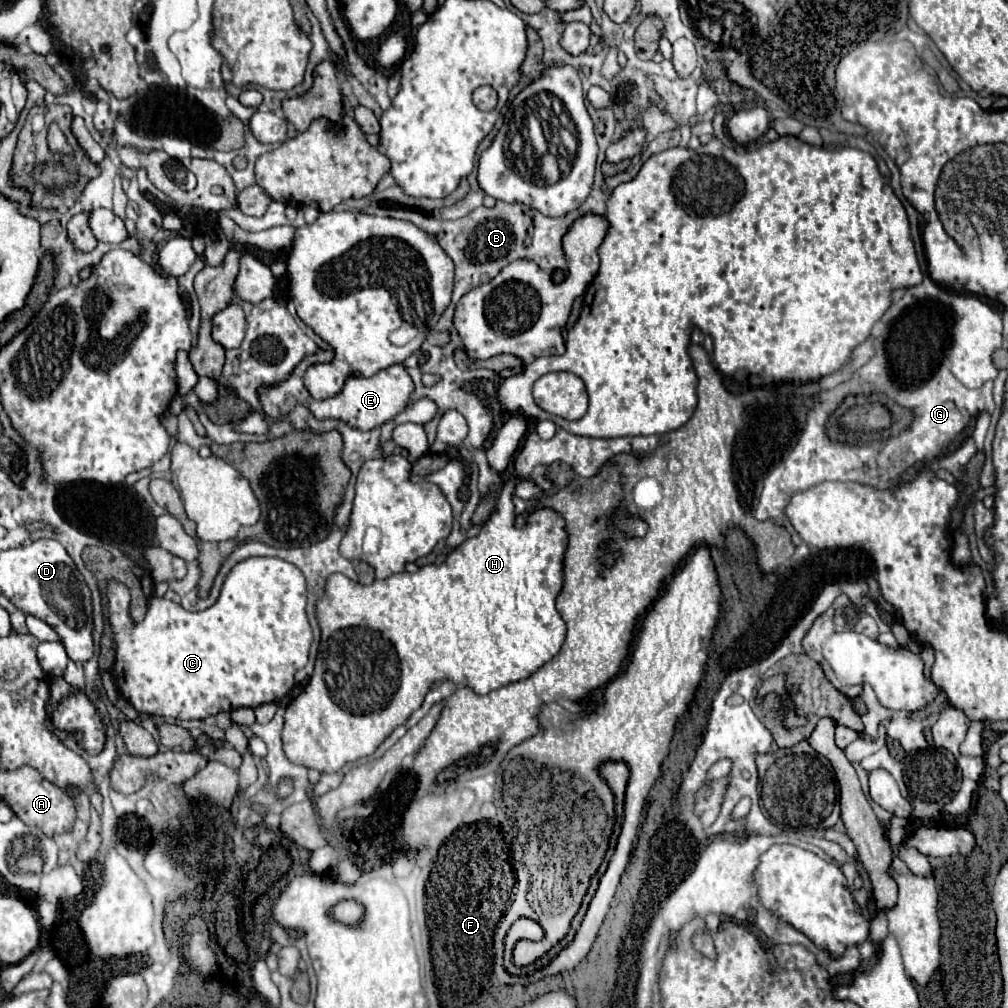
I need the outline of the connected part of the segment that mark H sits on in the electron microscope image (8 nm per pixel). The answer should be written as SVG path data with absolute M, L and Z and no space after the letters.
M511 476L503 490L501 490L501 498L497 504L495 514L491 516L491 520L487 520L481 528L481 532L469 540L465 540L461 546L457 546L449 558L441 564L429 564L429 566L421 566L415 574L409 572L401 572L401 574L393 574L385 580L373 580L371 584L359 584L351 578L347 578L345 574L331 574L325 580L325 588L323 588L323 598L315 604L315 612L317 612L317 624L321 628L321 644L319 644L319 654L315 660L315 670L309 678L309 684L305 686L303 694L299 694L285 710L285 726L283 726L283 750L287 754L287 758L295 764L303 764L305 768L315 768L317 772L337 772L341 770L347 762L355 762L359 758L371 756L379 744L397 728L401 726L421 704L425 694L429 692L431 684L437 680L451 680L455 684L461 686L469 686L471 690L475 690L477 694L489 694L491 690L497 690L509 682L517 682L523 678L529 678L533 672L537 672L545 662L549 662L559 650L561 644L565 642L565 622L561 618L561 614L555 608L555 600L561 592L563 586L563 556L567 550L567 532L565 532L565 520L561 520L559 512L553 512L551 508L539 508L533 510L527 516L525 526L519 530L513 526L515 514L513 514L513 490L515 486L521 482L523 478L519 476Z

